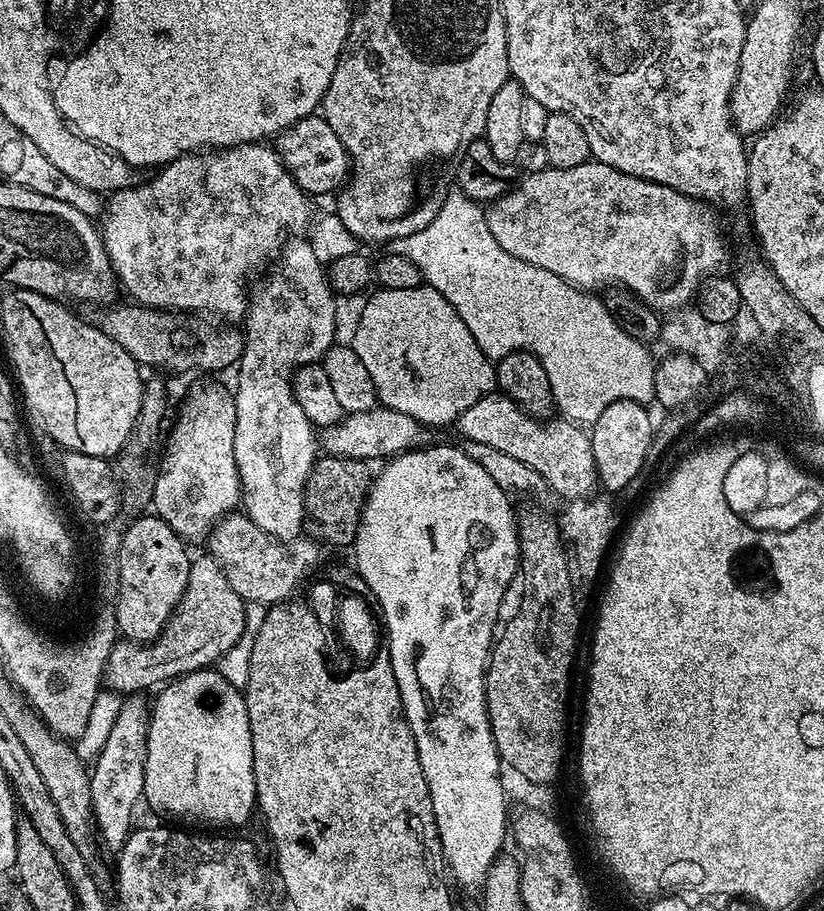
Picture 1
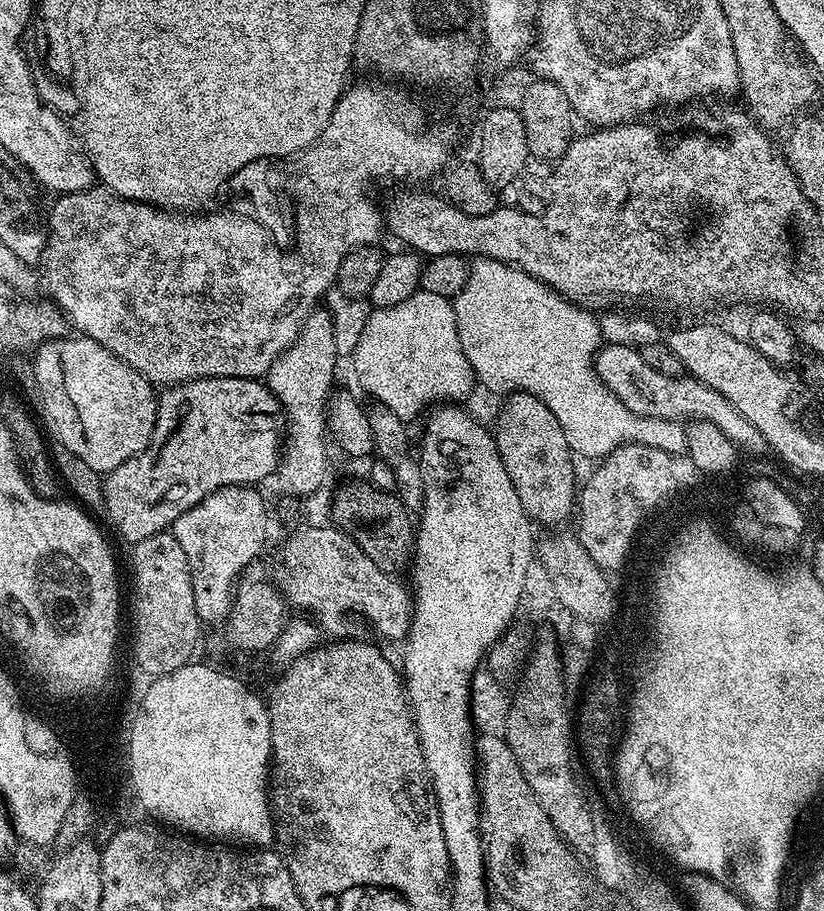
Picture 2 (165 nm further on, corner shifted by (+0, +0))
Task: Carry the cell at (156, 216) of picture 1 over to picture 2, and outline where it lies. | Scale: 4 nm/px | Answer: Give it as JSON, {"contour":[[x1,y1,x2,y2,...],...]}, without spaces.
{"contour":[[93,186,82,190,81,192,65,192,57,195,56,200,52,204,52,213,46,216,46,243,44,245,44,254,42,257,42,265,44,264,44,272,42,268,42,288,48,291,48,296,52,299,51,303,64,313,64,319,69,325,72,324,77,333,81,336,88,336,94,342,98,342,102,346,106,346,106,350,110,350,112,354,118,358,122,358,122,362,126,362,134,370,138,370,138,374,142,374,154,386,169,386,190,382,191,380,201,380,207,376,221,376,222,378,246,378,254,380,257,378,267,377,270,366,274,366,274,362,287,350,293,342,298,338,298,334,302,330,302,326,306,322,306,318,312,312,315,312,318,305,325,299,329,289,337,283,340,268,332,268,332,272,328,272,328,268,324,268,324,272,320,272,320,236,312,236,312,228,300,228,300,247,296,255,284,257,272,245,268,245,267,237,260,231,258,224,253,224,251,218,242,218,239,221,232,216,213,216,209,210,201,211,199,214,185,214,180,210,169,210,166,208,155,208,152,204,143,204,137,200,123,200,118,194,114,194,110,189,103,186]]}

